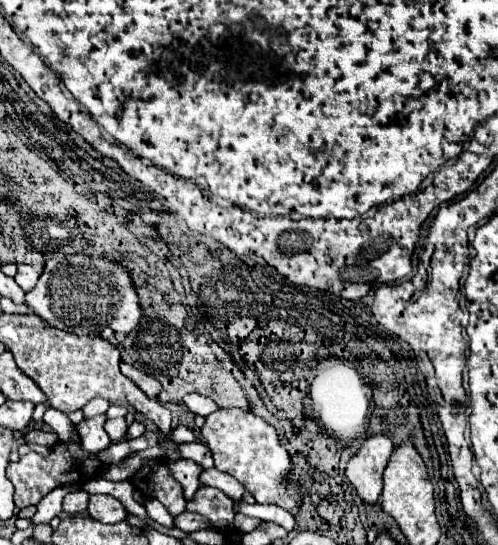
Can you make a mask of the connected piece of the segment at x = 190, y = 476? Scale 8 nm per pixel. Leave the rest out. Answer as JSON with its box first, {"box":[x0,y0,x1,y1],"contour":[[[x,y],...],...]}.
{"box":[166,459,202,501],"contour":[[[180,459],[180,461],[166,461],[166,465],[170,467],[170,471],[176,475],[176,479],[180,481],[180,485],[184,487],[184,497],[186,501],[194,499],[194,493],[198,491],[200,483],[198,483],[198,475],[202,473],[202,467],[196,465],[190,459]]]}

